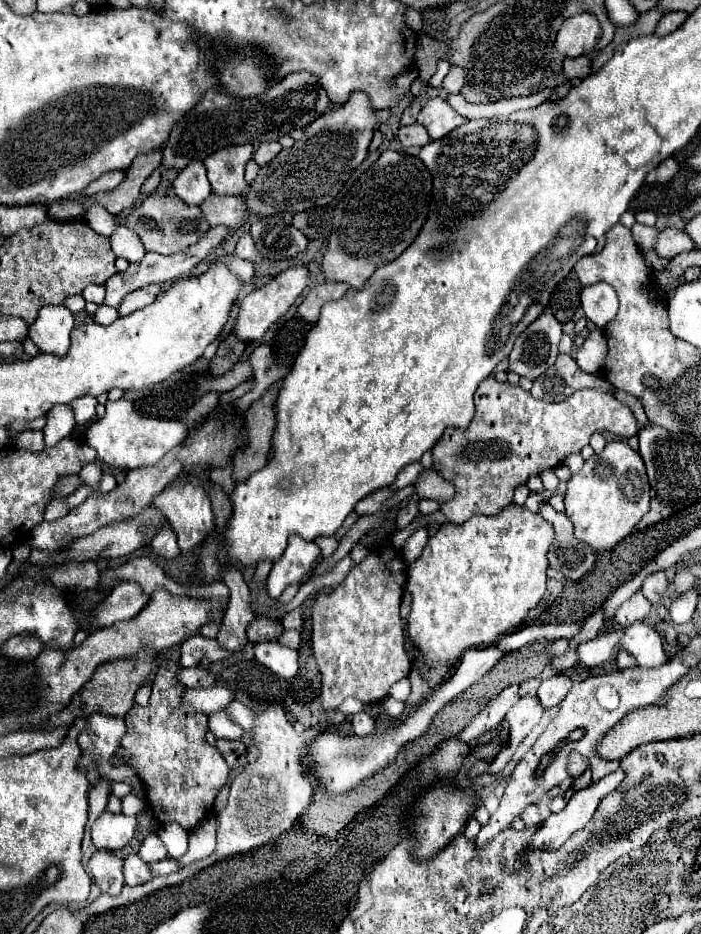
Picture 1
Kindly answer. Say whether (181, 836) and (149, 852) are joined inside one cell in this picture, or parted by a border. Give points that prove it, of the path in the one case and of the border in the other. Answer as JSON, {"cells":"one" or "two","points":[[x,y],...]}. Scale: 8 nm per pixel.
{"cells":"two","points":[[155,830],[156,834],[161,838],[161,841],[163,841],[163,843],[165,844],[165,847],[167,848],[169,854],[169,858]]}

